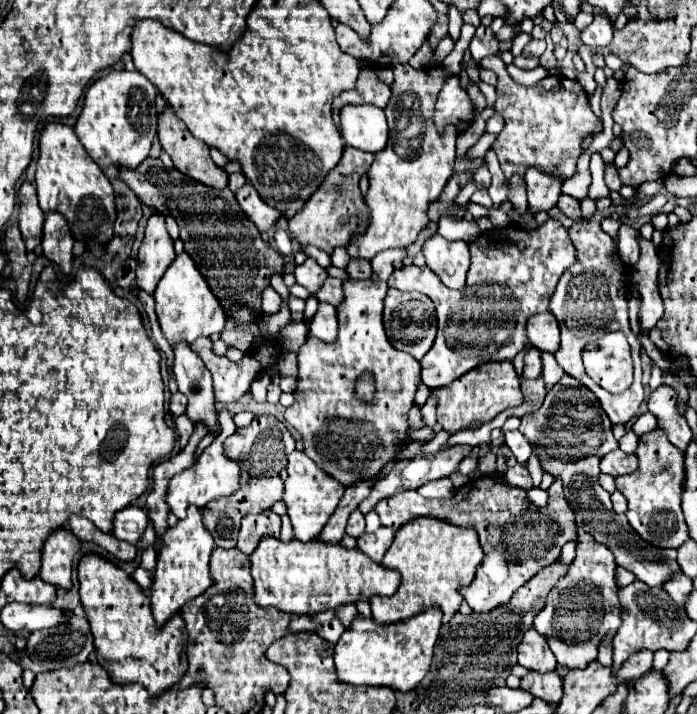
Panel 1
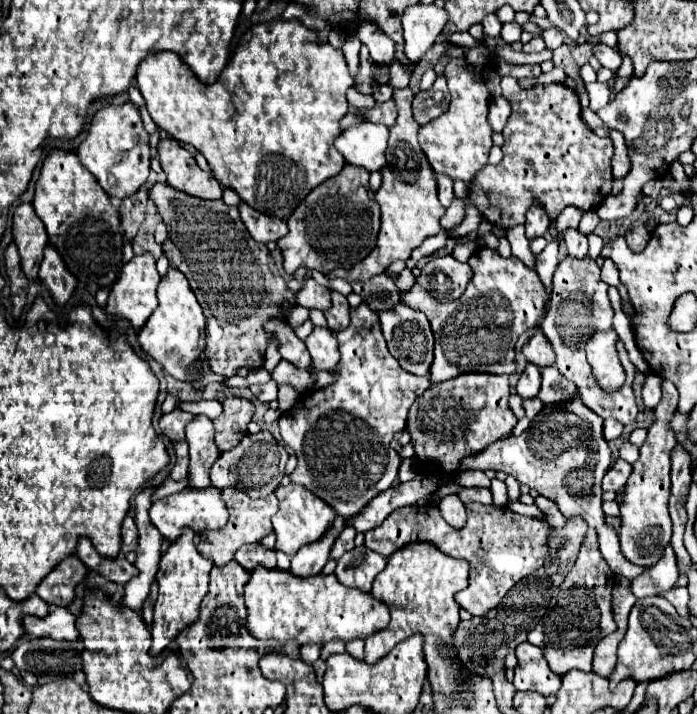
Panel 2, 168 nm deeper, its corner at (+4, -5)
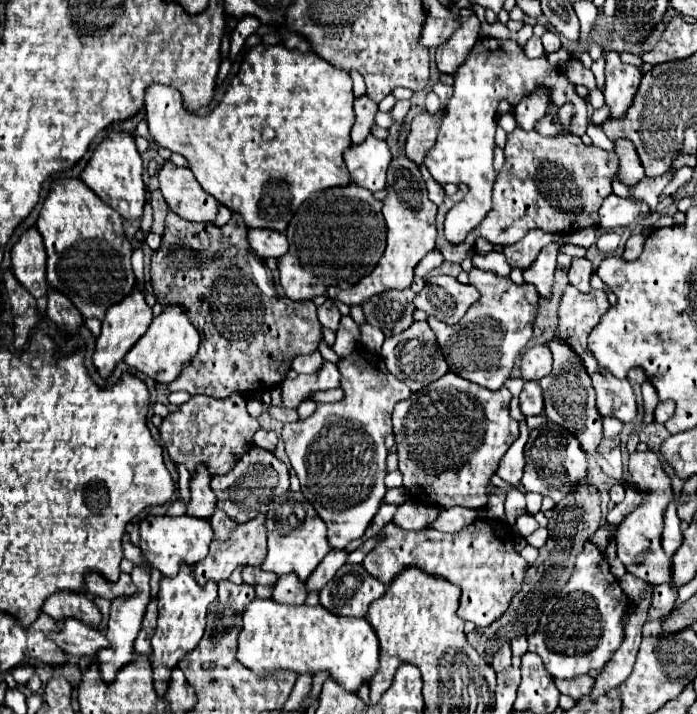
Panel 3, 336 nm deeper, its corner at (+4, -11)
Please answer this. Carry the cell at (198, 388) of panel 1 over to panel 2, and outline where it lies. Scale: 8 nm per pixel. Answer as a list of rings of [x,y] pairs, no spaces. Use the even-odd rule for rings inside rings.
[[[195,415],[193,421],[185,429],[185,437],[189,443],[189,485],[191,487],[207,487],[209,471],[215,459],[219,457],[219,449],[215,443],[215,427],[207,415]]]

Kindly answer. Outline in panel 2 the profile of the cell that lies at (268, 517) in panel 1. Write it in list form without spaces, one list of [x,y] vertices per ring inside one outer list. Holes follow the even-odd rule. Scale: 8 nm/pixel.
[[[247,543],[247,545],[243,545],[235,553],[235,561],[239,565],[243,565],[247,571],[255,569],[255,565],[267,565],[267,567],[275,567],[277,565],[275,549],[267,549],[261,543]]]

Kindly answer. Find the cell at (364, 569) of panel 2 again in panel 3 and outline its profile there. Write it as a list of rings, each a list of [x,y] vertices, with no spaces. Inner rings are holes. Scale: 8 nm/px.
[[[343,565],[321,589],[319,605],[337,617],[365,617],[369,605],[385,595],[383,583],[371,579],[363,565]]]

